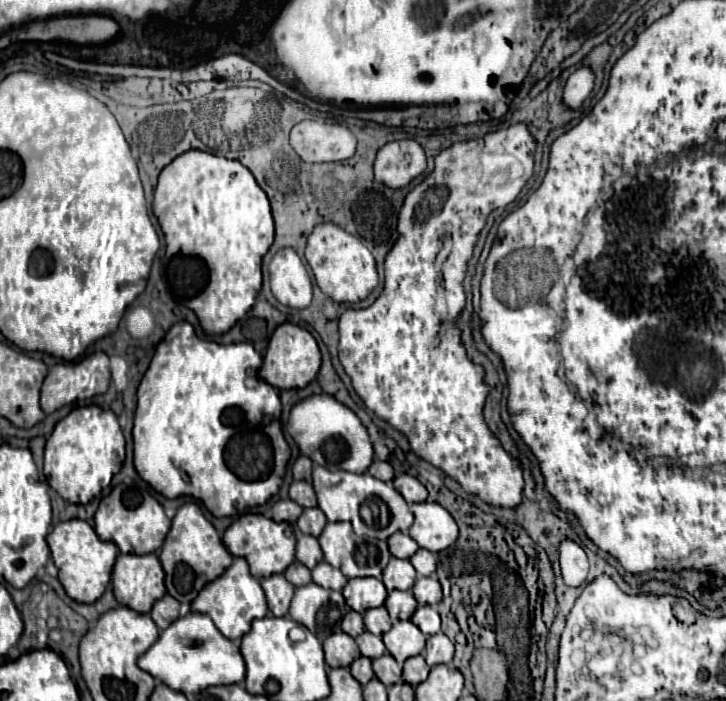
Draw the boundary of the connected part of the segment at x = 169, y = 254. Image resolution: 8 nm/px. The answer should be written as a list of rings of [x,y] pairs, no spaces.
[[[188,150],[160,172],[152,208],[166,234],[164,262],[174,300],[196,312],[204,332],[228,332],[254,306],[262,288],[262,256],[274,242],[266,192],[238,160]]]

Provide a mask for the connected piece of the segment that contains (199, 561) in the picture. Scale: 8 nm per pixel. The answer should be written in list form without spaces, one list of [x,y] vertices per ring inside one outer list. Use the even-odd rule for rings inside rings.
[[[190,502],[180,506],[172,520],[172,528],[160,550],[160,562],[166,572],[168,594],[182,604],[190,604],[206,582],[220,576],[232,564],[232,554],[228,554],[220,534],[216,532],[212,522],[206,520],[200,506]]]

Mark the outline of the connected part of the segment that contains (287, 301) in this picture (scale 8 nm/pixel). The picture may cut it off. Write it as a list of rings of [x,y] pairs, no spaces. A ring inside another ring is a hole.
[[[292,248],[274,254],[270,266],[272,294],[288,308],[306,308],[312,300],[312,280],[300,256]]]

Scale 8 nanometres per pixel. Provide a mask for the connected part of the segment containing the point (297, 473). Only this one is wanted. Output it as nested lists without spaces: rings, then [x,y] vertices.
[[[300,456],[292,468],[294,480],[310,480],[312,476],[312,460],[308,456]]]

